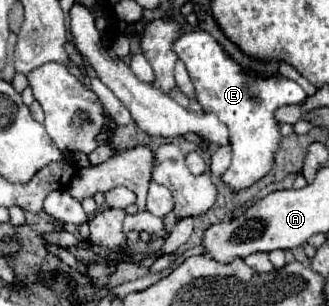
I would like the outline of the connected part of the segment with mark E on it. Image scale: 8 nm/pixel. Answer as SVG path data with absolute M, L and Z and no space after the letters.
M209 32L183 34L175 44L177 56L187 66L191 82L197 90L197 100L205 112L213 112L221 122L227 124L231 136L233 160L229 170L221 176L231 192L241 192L269 174L275 164L275 152L281 142L281 128L275 120L275 110L287 104L299 104L307 98L303 88L281 74L277 76L255 76L245 72Z

